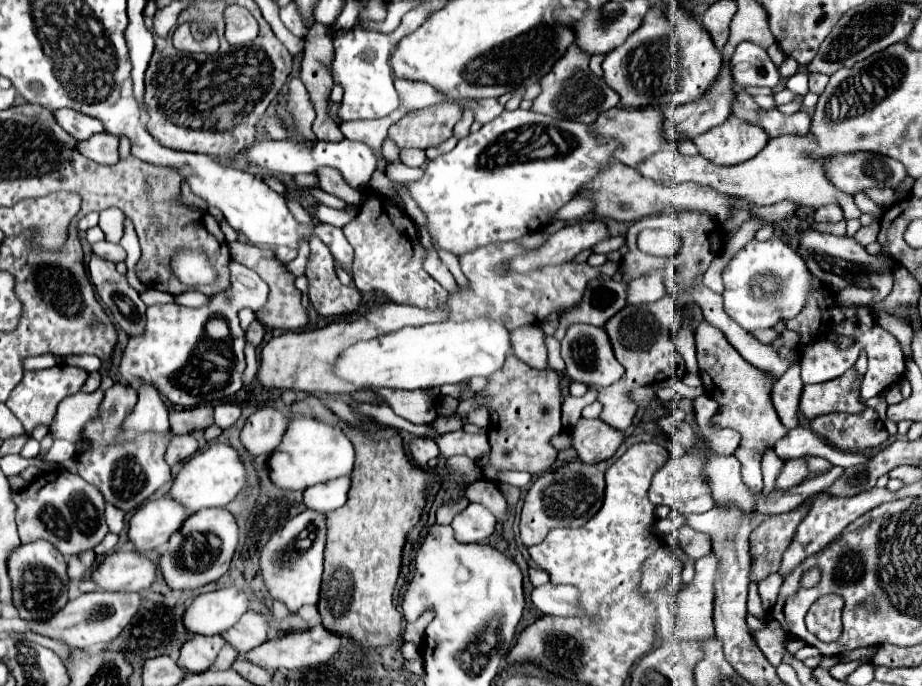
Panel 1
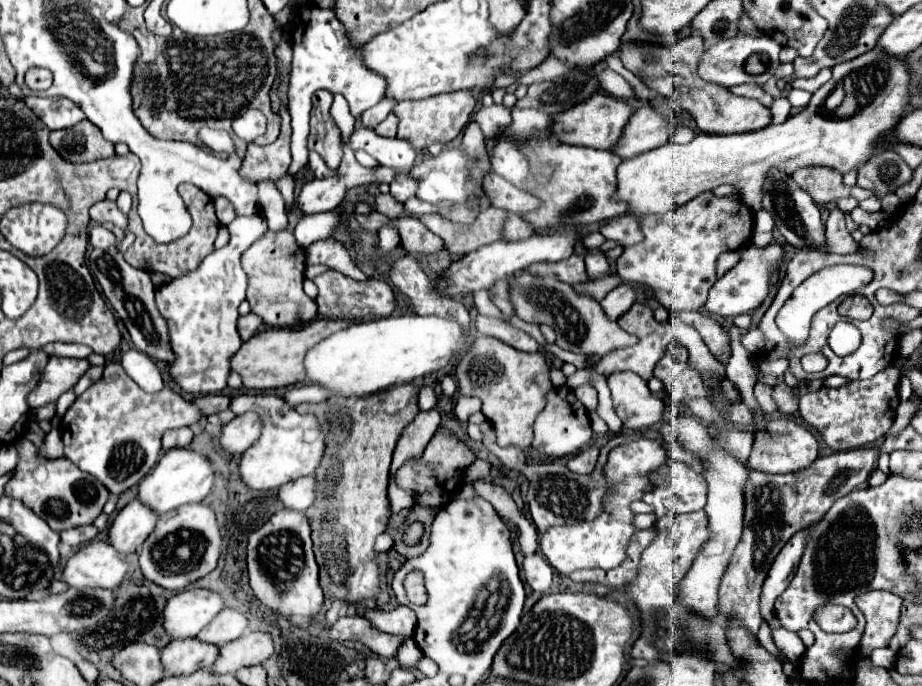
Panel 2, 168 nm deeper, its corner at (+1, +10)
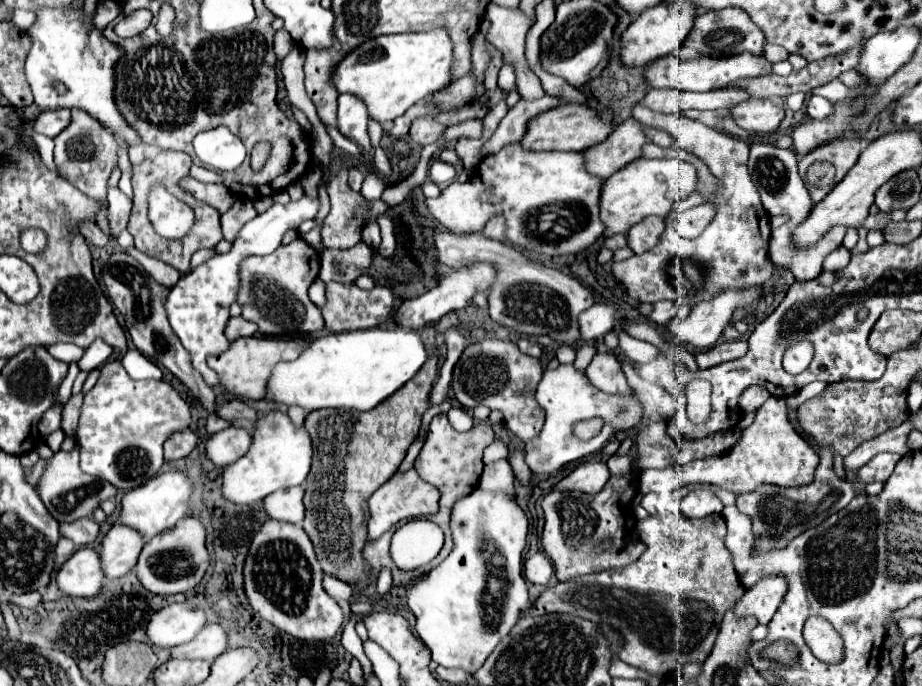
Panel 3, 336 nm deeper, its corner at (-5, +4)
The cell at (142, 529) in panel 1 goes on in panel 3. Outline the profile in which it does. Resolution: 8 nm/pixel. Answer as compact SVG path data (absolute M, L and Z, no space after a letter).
M114 525L100 545L100 563L106 579L118 579L128 573L144 547L146 539L140 539L138 531L132 531L124 525Z

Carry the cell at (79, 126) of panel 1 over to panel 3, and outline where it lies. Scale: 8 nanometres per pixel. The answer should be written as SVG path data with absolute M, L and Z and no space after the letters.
M62 107L62 109L46 109L40 111L32 129L36 133L48 135L48 137L56 137L64 127L68 127L70 123L70 109Z

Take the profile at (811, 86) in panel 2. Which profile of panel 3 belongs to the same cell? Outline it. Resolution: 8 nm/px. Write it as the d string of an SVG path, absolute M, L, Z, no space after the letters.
M834 79L832 83L826 83L824 87L818 87L818 89L812 91L812 93L814 93L814 95L822 95L822 97L834 101L834 103L844 101L844 99L854 99L854 97L858 95L856 91L852 91L850 87L846 87L846 85L840 83L838 79Z

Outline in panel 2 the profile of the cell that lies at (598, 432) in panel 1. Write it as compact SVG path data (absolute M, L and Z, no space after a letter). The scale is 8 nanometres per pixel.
M588 445L568 461L568 469L574 469L574 473L592 473L598 461L598 453L600 453L598 445Z

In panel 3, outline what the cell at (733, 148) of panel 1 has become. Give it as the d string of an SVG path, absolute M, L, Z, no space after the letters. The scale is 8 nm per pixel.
M750 99L738 103L732 109L732 117L746 131L776 133L784 119L784 109L770 99Z

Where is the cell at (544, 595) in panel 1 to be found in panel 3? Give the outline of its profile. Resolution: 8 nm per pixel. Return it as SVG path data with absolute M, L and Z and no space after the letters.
M534 553L524 563L524 577L536 585L548 585L554 577L552 561L542 553Z

